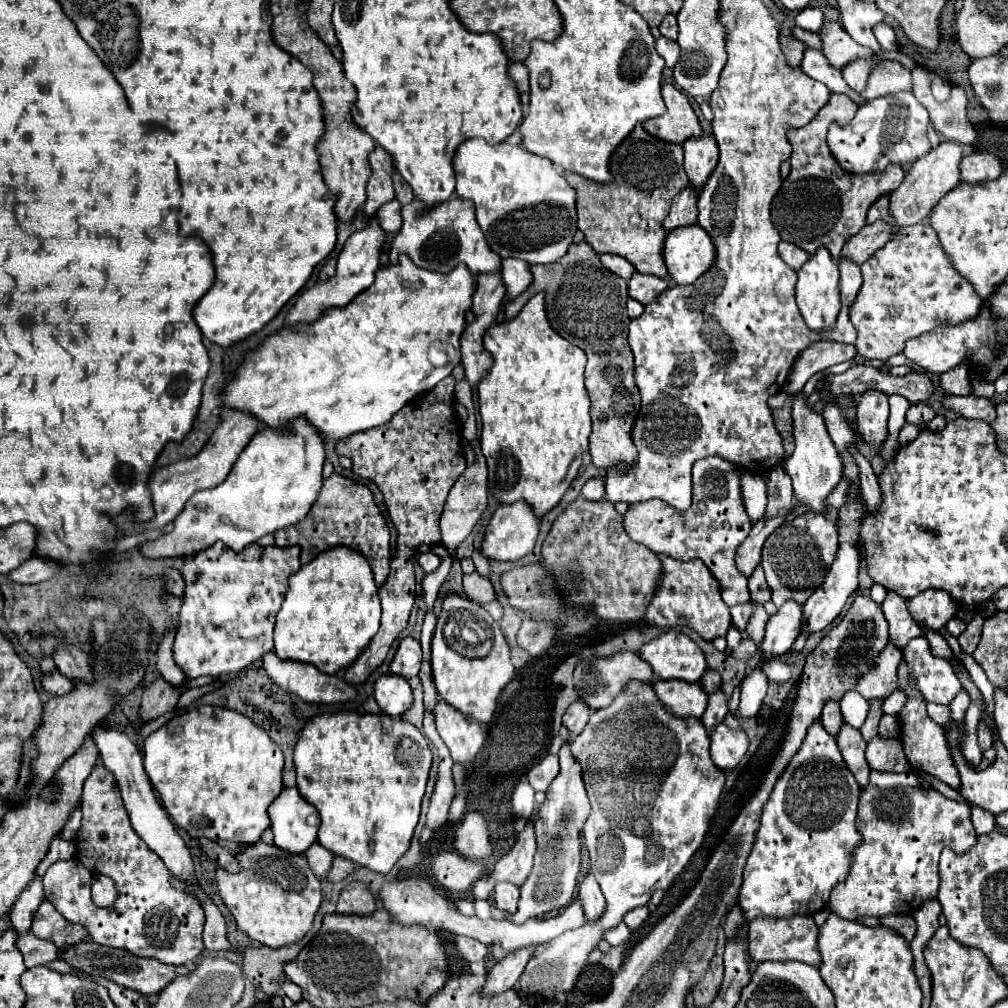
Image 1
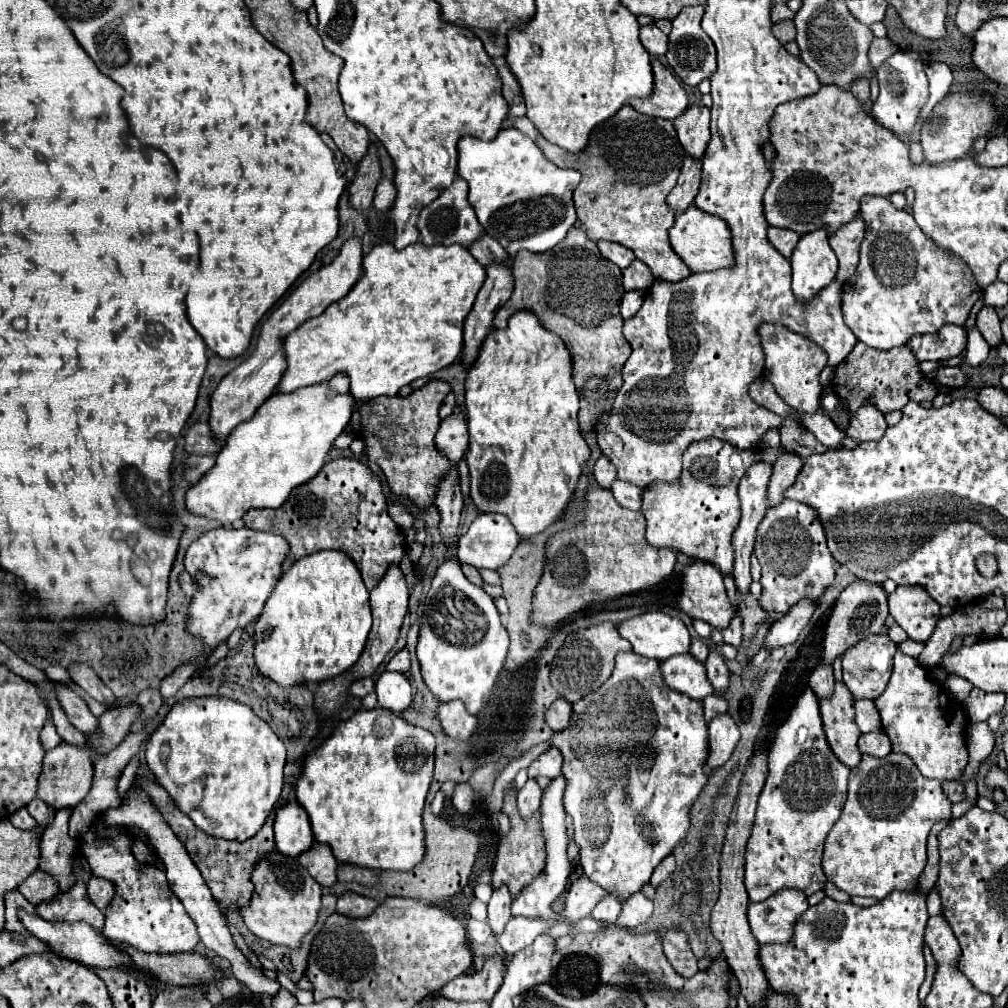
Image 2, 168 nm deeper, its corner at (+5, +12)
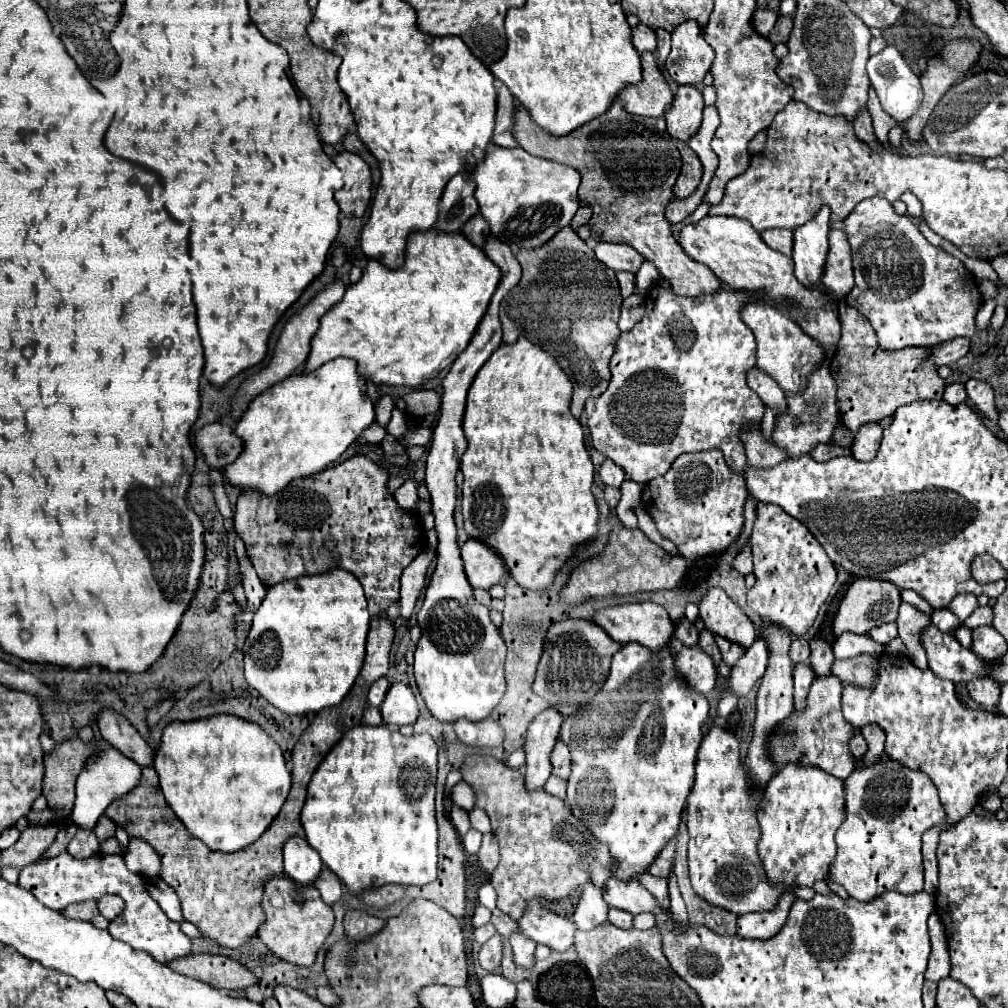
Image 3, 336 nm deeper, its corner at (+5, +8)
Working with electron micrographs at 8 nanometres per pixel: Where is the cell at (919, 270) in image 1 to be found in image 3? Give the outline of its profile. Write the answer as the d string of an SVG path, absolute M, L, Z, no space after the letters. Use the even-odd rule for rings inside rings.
M884 198L862 200L852 214L844 220L844 232L852 248L856 290L846 296L846 304L856 308L874 328L878 336L880 350L900 350L906 346L934 346L956 336L972 336L974 316L982 306L982 294L978 290L976 278L966 270L966 266L948 254L946 250L932 246L910 216L900 216L894 212L892 204Z

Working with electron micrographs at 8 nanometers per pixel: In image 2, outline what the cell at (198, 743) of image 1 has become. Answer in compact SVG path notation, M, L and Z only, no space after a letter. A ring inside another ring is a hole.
M188 698L174 704L146 744L146 762L174 804L208 836L244 842L252 838L274 810L284 786L286 748L272 728L248 706L230 698Z

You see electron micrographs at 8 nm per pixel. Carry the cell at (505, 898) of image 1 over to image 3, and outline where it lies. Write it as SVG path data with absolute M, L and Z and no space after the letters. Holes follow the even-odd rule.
M496 932L496 934L494 934L488 942L484 942L482 948L480 948L480 956L478 956L480 966L482 966L484 970L488 970L488 972L492 972L494 968L498 968L500 962L502 962L502 948L504 948L502 936Z

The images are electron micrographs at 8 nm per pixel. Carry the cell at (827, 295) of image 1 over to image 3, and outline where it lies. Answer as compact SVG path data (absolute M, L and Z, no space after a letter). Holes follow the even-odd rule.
M822 208L808 224L794 230L794 274L800 284L812 288L822 282L828 256L830 208Z

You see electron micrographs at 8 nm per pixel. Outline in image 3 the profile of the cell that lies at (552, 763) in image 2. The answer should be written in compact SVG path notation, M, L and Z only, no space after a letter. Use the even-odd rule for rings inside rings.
M556 742L552 754L550 754L550 764L552 764L552 774L560 778L570 776L570 750L564 742Z

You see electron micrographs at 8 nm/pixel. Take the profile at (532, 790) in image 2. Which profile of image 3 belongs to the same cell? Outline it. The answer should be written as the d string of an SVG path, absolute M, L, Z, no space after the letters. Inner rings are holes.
M548 708L542 714L538 714L528 728L528 740L524 744L526 768L528 768L524 780L528 790L542 788L552 774L548 756L558 740L562 720L564 718L556 708Z

